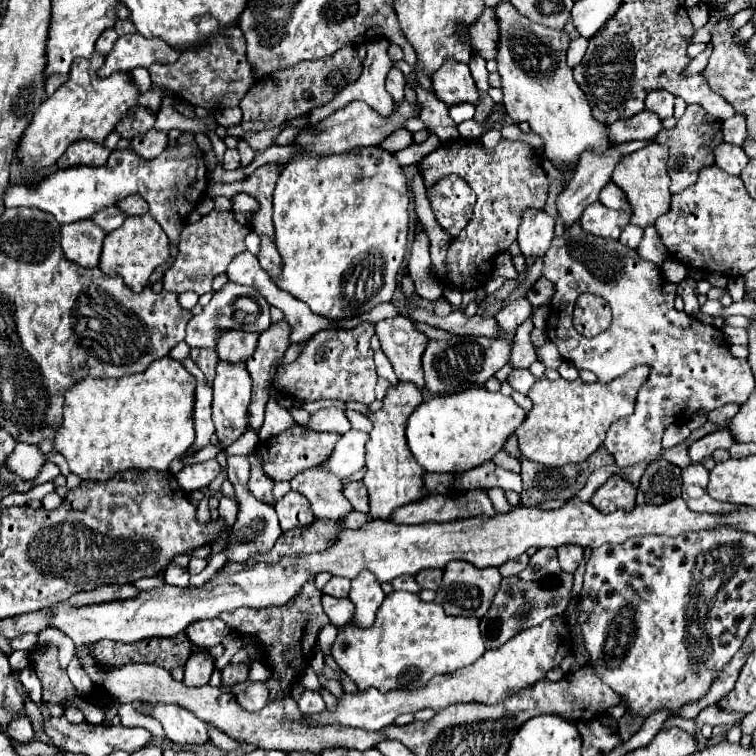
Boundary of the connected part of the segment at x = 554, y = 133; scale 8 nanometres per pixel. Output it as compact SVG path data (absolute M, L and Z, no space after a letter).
M501 1L495 11L501 25L497 67L503 81L501 89L507 115L515 123L527 121L531 125L545 143L545 159L557 167L573 169L585 151L603 155L609 149L607 125L593 117L591 105L565 61L565 51L571 41L569 35L533 25L527 17L513 11L507 1Z

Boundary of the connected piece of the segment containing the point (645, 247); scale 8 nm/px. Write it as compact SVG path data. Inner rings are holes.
M653 225L643 229L643 239L641 239L639 247L637 247L637 253L643 259L649 259L649 261L653 261L657 265L661 265L661 261L667 259L669 253L667 253L667 249L665 249L663 241L659 239L659 233L657 233L657 229Z

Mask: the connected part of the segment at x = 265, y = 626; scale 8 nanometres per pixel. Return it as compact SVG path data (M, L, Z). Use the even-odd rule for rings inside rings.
M309 581L309 585L305 585L305 589L301 589L301 597L297 597L297 601L293 601L293 605L285 605L285 609L273 609L273 607L237 609L237 613L229 613L229 617L223 617L223 621L231 627L231 631L245 633L245 635L251 635L257 641L261 641L263 657L273 671L273 677L269 679L271 699L275 699L281 689L291 687L293 681L299 677L299 671L305 665L309 665L309 657L315 647L317 635L319 635L321 627L325 627L329 623L329 619L325 617L325 613L321 609L321 595L323 593L313 585L313 581Z

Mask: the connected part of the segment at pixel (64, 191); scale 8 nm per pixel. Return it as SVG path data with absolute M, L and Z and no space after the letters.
M181 133L179 145L165 149L155 159L139 157L133 149L115 149L109 161L101 167L69 167L57 169L47 175L37 185L7 185L3 193L5 207L35 207L51 213L59 223L73 223L79 219L89 219L93 213L115 205L127 195L139 193L149 203L151 217L163 227L171 243L177 245L177 237L185 225L187 215L195 209L207 187L207 167L203 163L203 151L195 145L191 133Z

